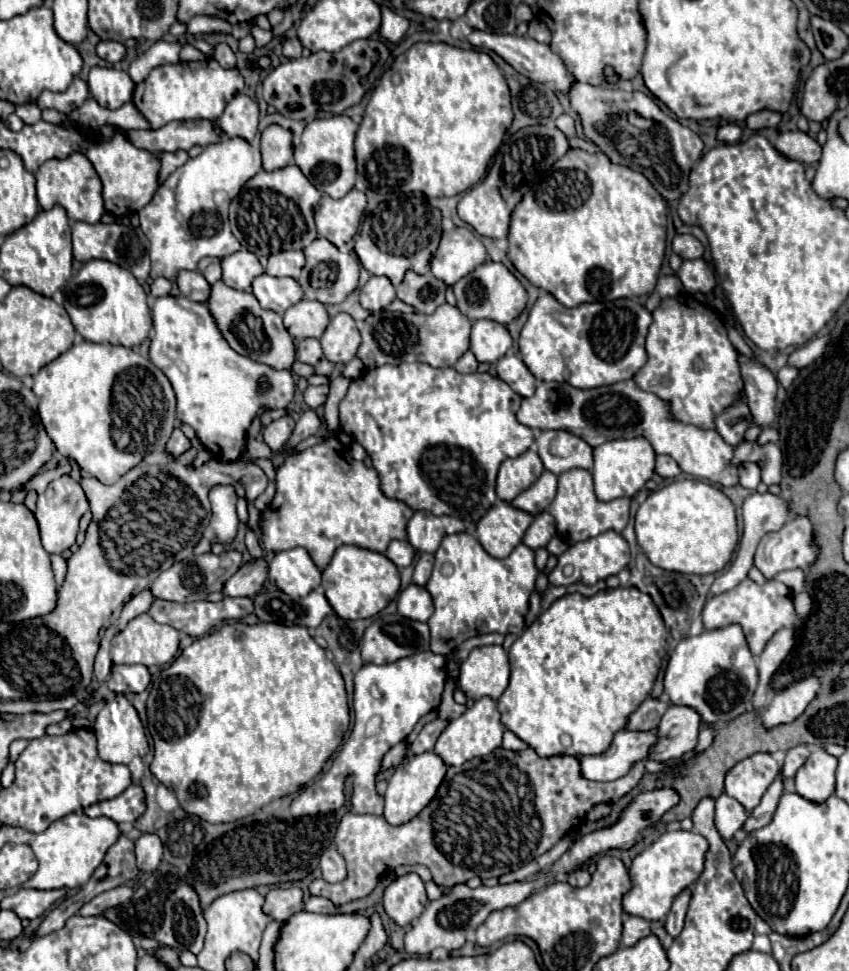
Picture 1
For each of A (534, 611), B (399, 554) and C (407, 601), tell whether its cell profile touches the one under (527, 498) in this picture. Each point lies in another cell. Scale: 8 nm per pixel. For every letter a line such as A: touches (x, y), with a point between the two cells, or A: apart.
A: apart
B: apart
C: apart

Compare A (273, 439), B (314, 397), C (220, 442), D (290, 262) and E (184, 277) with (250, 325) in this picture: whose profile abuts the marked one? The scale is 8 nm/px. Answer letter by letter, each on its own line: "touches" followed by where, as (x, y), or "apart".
A: apart
B: apart
C: touches (234, 349)
D: apart
E: touches (208, 293)

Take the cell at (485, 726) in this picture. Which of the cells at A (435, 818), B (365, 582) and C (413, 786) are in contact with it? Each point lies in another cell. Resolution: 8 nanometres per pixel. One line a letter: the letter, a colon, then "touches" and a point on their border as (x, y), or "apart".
A: touches (475, 757)
B: apart
C: touches (440, 758)

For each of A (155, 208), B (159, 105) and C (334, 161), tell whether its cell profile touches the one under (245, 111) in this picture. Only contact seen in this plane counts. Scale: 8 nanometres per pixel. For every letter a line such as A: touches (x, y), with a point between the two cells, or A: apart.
A: touches (239, 137)
B: touches (226, 105)
C: apart

